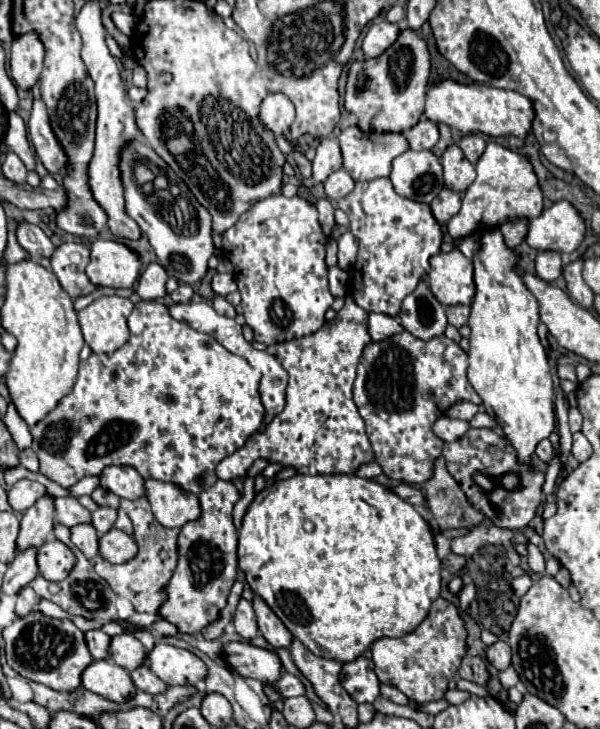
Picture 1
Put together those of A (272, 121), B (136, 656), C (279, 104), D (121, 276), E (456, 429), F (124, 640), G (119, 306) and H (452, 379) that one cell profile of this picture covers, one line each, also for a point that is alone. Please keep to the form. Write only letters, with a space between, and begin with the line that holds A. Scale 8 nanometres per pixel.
A C
B F
D
E
G
H

